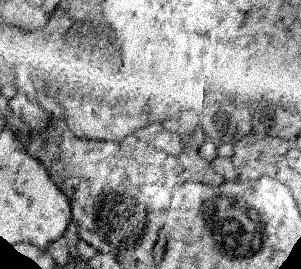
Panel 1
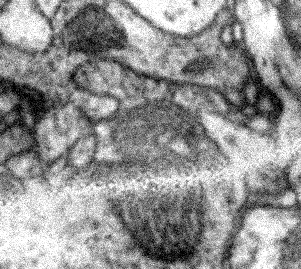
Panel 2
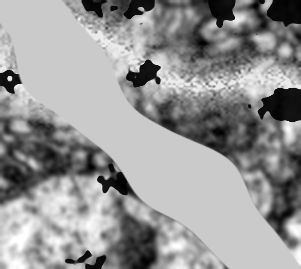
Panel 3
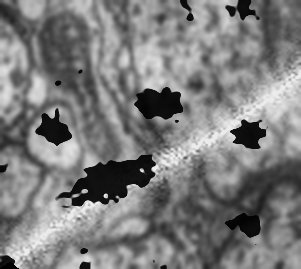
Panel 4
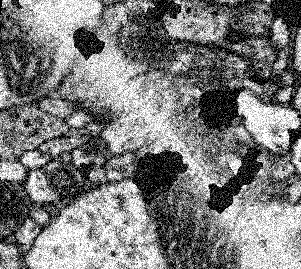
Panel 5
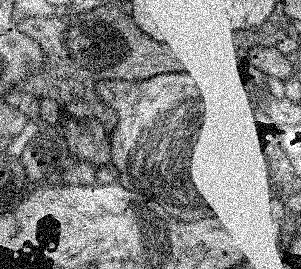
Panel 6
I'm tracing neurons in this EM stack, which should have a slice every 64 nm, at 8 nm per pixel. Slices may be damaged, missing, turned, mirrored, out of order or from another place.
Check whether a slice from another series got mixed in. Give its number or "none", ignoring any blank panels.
4

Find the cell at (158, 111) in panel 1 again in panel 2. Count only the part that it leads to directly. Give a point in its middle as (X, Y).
(82, 153)

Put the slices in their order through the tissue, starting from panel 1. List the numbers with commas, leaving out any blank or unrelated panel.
1, 3, 6, 5, 2

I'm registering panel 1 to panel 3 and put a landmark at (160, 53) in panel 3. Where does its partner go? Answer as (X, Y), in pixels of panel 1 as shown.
(82, 135)

